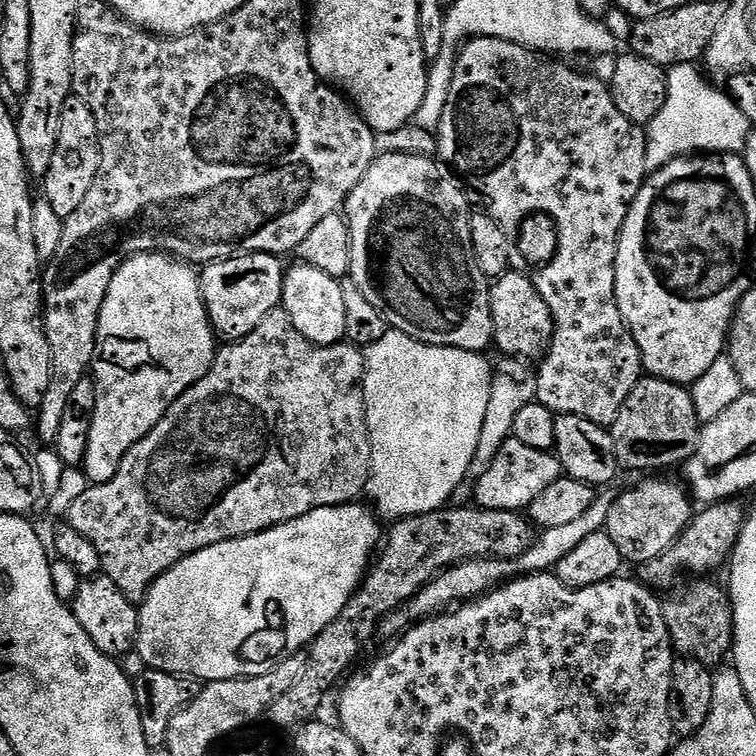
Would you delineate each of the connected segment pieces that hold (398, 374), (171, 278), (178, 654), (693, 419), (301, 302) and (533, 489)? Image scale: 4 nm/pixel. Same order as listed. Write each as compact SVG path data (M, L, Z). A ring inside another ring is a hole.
M390 330L382 338L378 338L376 344L367 345L364 352L364 409L368 419L370 442L372 443L372 465L370 466L366 496L367 499L372 499L370 501L371 507L381 517L389 516L389 521L395 522L404 520L408 516L436 512L455 497L456 491L465 483L464 479L469 479L474 462L474 450L478 450L478 438L482 435L482 421L486 419L486 406L490 402L493 365L490 360L488 364L488 358L487 355L478 352L423 344L395 330Z
M146 252L131 256L112 275L110 290L98 318L96 352L92 355L90 369L90 379L96 385L96 405L82 469L92 484L105 484L114 478L128 451L158 426L168 407L190 385L208 373L217 351L218 340L208 321L208 311L200 293L200 278L193 265L167 254Z
M353 502L340 504L336 508L315 508L313 512L297 520L279 524L253 536L243 536L237 540L227 540L221 544L215 544L206 550L186 557L185 560L178 561L166 574L162 574L152 583L139 605L140 621L136 635L135 655L140 655L148 663L145 665L153 672L169 672L175 676L191 678L196 682L211 682L213 680L236 680L240 676L266 674L270 670L274 670L274 666L278 666L278 662L282 662L287 656L297 655L301 650L307 649L315 637L322 634L326 626L334 622L346 604L350 602L351 596L361 585L361 581L373 561L374 553L382 543L382 528L380 532L379 524L381 521L374 515L371 507L363 508L362 505L363 503Z
M645 375L622 402L610 431L617 465L624 468L672 468L690 459L700 437L702 421L694 410L694 398L685 385Z
M299 262L293 264L293 268L289 267L284 273L284 285L282 286L280 303L286 310L294 330L298 330L298 334L302 334L302 338L322 346L341 343L346 337L346 301L342 299L340 281L309 264Z
M515 438L507 440L502 450L498 450L498 458L490 462L490 466L483 474L475 477L475 507L507 512L527 510L530 502L534 502L534 498L538 498L538 494L542 494L542 490L546 490L546 486L551 486L555 480L560 479L561 475L560 459L552 452L533 450Z

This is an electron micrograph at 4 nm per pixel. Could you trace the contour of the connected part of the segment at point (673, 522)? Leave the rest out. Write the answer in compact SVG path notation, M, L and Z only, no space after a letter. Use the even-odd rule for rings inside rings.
M644 480L613 499L606 531L629 565L639 566L658 558L686 530L694 515L694 504L689 493L681 488L664 480Z

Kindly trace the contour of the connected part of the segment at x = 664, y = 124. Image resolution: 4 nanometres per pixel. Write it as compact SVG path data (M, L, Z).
M675 64L673 68L667 69L668 85L666 86L666 106L662 106L662 110L658 110L656 117L646 125L646 135L648 138L648 141L646 142L646 166L650 170L666 166L669 162L678 159L680 156L690 156L693 154L719 154L721 152L734 152L740 154L743 153L744 149L748 146L748 137L753 135L754 125L746 118L746 114L742 114L742 110L736 104L736 101L732 99L731 95L729 95L727 91L719 92L718 89L708 86L707 82L704 81L705 73L703 71L700 73L698 69L699 67L697 67L696 64Z

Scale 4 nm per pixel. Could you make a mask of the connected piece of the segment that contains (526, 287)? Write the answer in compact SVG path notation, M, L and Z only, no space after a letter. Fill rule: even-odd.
M509 270L491 285L488 301L492 311L492 339L495 347L506 356L519 356L521 360L536 362L552 346L554 318L550 306L538 294L531 275L520 270Z

